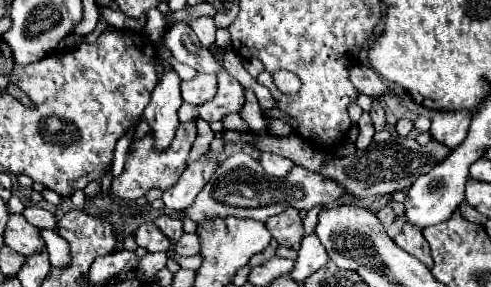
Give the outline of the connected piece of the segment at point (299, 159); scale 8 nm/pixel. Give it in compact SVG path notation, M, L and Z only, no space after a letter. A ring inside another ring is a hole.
M246 89L244 95L246 95L246 105L244 105L240 115L250 123L252 131L256 131L260 135L260 139L256 141L256 149L288 157L294 165L300 165L300 167L304 167L308 171L314 171L314 173L318 173L318 175L322 175L322 177L326 177L330 181L340 183L354 197L376 197L376 195L390 195L394 191L406 191L406 189L412 187L412 183L420 175L428 173L434 165L444 161L444 157L448 157L448 153L452 151L452 149L448 149L444 143L440 143L436 139L430 139L428 145L420 145L420 143L416 143L410 137L404 137L404 139L398 137L398 139L390 139L390 141L384 141L384 143L372 141L366 149L362 149L362 151L358 149L350 157L334 159L328 153L320 153L304 137L294 137L294 135L282 137L282 139L268 137L268 131L266 131L264 121L262 121L262 109L258 105L258 99L256 99L254 91Z

